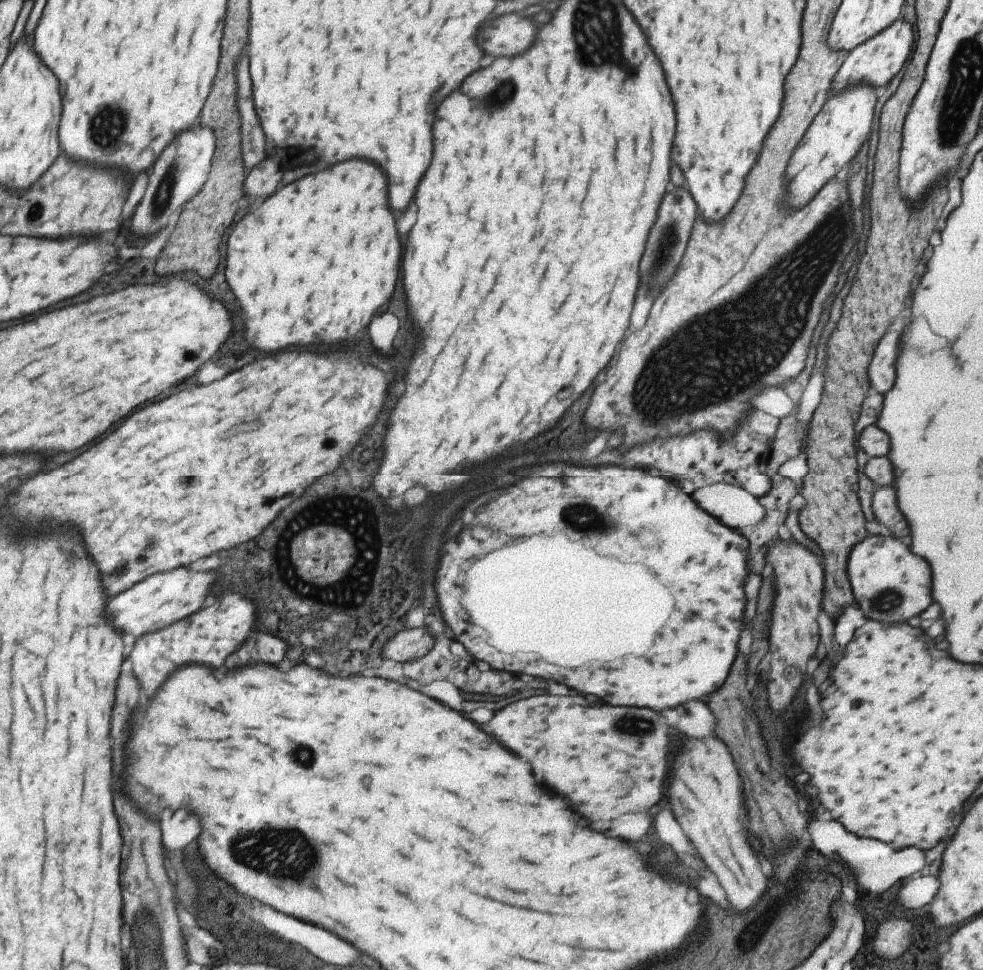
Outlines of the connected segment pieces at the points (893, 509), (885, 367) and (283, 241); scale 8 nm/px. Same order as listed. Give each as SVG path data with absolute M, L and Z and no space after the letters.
M894 486L877 487L871 502L874 516L880 524L884 524L894 536L908 536L908 524L898 510Z
M896 330L884 333L867 368L871 390L883 396L895 383L895 360L898 356L899 340L900 332Z
M346 160L318 174L308 174L300 180L294 180L292 184L286 184L284 188L276 190L270 198L264 200L254 212L247 213L239 222L236 222L236 226L232 228L233 233L226 242L226 254L228 254L226 256L226 280L242 306L248 342L256 346L258 350L278 352L290 346L318 346L318 344L336 346L336 344L342 344L344 340L356 338L368 326L374 312L392 296L398 274L400 274L402 246L400 246L398 232L396 232L396 218L392 210L388 208L388 180L384 172L368 160Z

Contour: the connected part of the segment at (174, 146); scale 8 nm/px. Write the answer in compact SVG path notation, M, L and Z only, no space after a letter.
M192 126L188 132L182 132L168 144L168 148L158 156L148 190L136 208L132 228L140 236L150 236L166 226L168 218L178 210L182 204L186 204L194 195L200 192L205 185L211 171L211 162L215 153L215 134L210 127Z

